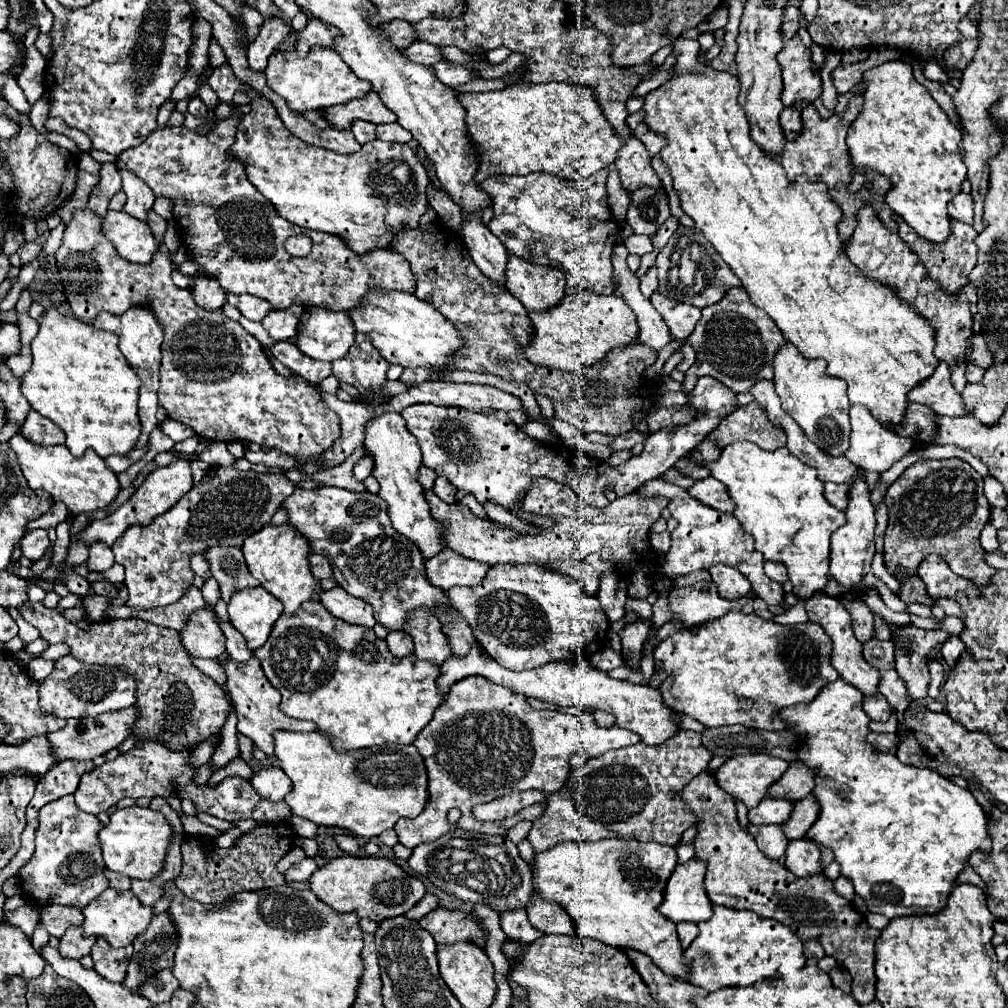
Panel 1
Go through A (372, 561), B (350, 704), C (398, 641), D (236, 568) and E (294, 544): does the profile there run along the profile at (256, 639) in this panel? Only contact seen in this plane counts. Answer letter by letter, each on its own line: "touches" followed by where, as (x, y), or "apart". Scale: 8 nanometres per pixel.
A: apart
B: touches (269, 634)
C: apart
D: touches (241, 589)
E: touches (273, 596)

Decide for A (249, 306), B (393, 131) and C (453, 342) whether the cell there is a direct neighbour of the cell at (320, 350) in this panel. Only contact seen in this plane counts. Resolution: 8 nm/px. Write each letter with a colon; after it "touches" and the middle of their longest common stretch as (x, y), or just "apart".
A: apart
B: apart
C: touches (351, 321)

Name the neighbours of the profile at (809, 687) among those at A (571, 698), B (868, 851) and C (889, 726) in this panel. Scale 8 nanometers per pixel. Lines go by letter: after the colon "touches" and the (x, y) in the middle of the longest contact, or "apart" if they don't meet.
A: touches (663, 702)
B: touches (802, 703)
C: apart

